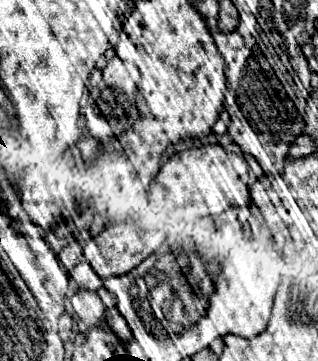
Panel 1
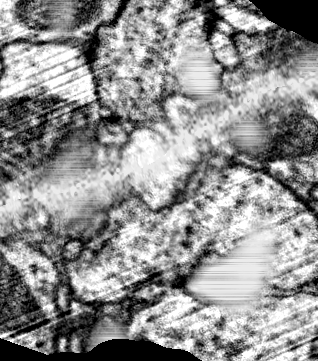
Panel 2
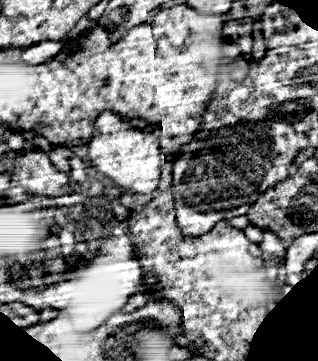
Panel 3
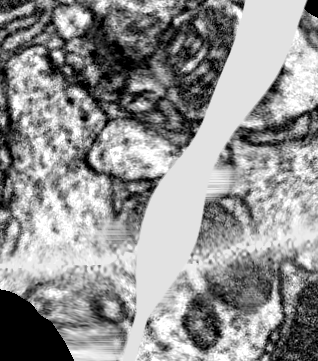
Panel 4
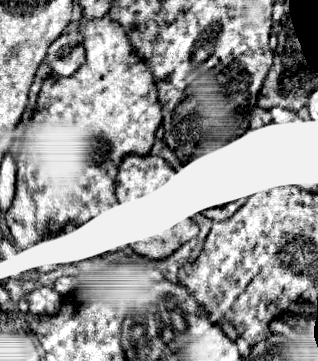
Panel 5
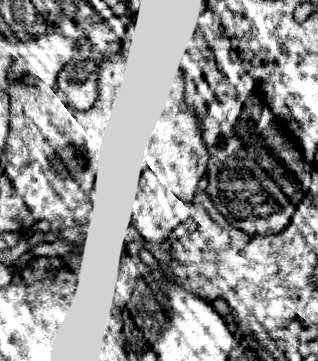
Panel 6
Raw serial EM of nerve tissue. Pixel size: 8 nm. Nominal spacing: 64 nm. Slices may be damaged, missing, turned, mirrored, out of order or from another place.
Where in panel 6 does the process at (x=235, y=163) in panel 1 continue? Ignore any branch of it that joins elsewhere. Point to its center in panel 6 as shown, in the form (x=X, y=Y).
(x=156, y=206)

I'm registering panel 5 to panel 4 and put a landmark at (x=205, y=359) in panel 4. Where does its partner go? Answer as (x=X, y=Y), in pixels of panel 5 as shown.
(x=228, y=1)

